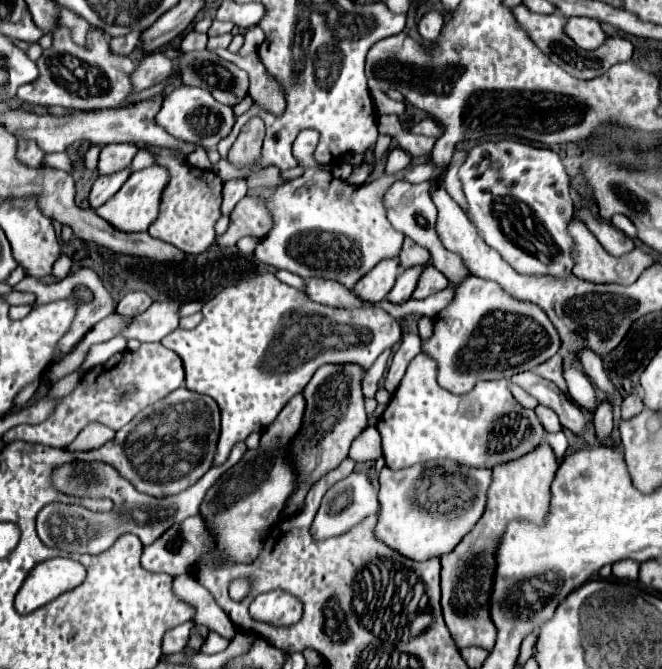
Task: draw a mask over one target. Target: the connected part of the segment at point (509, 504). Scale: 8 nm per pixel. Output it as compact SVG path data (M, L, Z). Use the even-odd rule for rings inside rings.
M548 442L528 452L518 460L506 464L496 464L492 468L492 484L488 488L488 502L482 518L470 534L454 548L454 552L442 556L442 610L446 626L458 648L480 646L492 650L496 642L496 628L490 620L490 586L496 568L496 544L506 524L516 518L526 518L534 524L542 524L550 506L550 484L554 472L558 470L558 460Z

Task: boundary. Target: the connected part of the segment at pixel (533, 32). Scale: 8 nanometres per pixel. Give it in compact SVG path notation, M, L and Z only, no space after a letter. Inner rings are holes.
M514 6L510 8L518 26L526 30L526 34L530 36L530 40L534 40L534 44L546 52L558 66L562 66L566 72L570 72L572 76L576 78L592 78L592 76L600 76L602 72L606 72L610 66L618 64L618 62L628 62L632 58L632 50L634 46L630 44L630 40L624 38L624 42L610 42L610 44L602 44L600 48L596 50L580 50L578 46L574 46L574 42L562 34L562 28L564 28L564 22L566 18L564 16L558 16L558 14L550 14L550 16L538 16L534 12L526 12L526 8L520 6Z

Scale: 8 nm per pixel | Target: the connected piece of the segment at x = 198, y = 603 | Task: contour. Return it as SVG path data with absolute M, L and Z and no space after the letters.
M190 574L178 576L172 582L172 590L178 600L194 608L194 616L192 616L194 624L204 624L206 628L210 628L212 632L218 632L228 640L234 638L234 624L230 624L230 618L226 616L226 612L218 608L210 592L196 578L192 578Z

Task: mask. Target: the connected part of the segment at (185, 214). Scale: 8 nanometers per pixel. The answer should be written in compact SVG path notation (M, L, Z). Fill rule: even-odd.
M136 144L140 150L150 150L156 154L156 164L170 172L170 180L162 192L160 200L160 214L154 224L148 228L148 234L160 238L164 242L174 244L186 254L200 254L216 238L214 224L220 218L220 204L222 204L222 180L212 170L200 170L186 164L180 150L174 148L160 148L150 144Z

